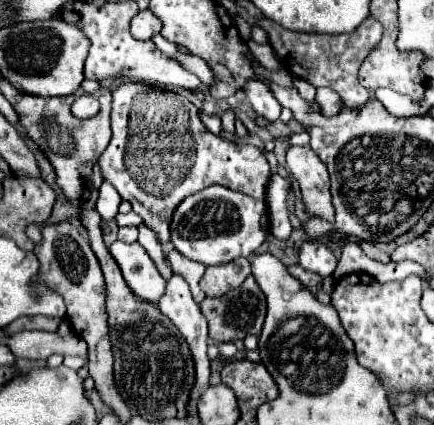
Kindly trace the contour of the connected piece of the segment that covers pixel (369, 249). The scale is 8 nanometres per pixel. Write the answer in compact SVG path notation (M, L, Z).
M362 241L360 247L364 249L364 253L370 257L370 259L376 259L376 261L382 261L382 263L388 263L390 257L386 253L382 253L374 243L368 243L368 241Z

